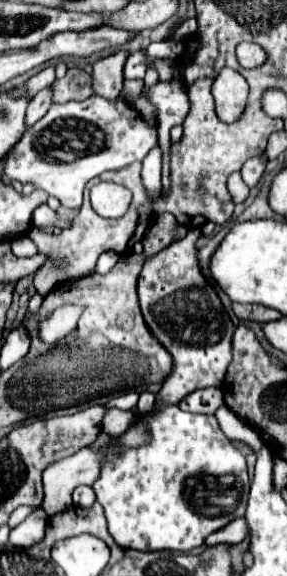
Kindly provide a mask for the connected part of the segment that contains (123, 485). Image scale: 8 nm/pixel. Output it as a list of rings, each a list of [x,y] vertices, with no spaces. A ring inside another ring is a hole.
[[[162,405],[152,417],[144,417],[148,429],[148,441],[140,447],[126,447],[118,437],[100,433],[90,445],[100,455],[100,475],[92,489],[96,501],[104,507],[108,519],[108,531],[114,541],[124,549],[136,551],[192,551],[204,545],[204,539],[214,531],[226,527],[230,521],[244,517],[250,479],[246,473],[246,457],[236,449],[230,439],[218,427],[216,417],[204,417],[182,411],[178,405]]]

